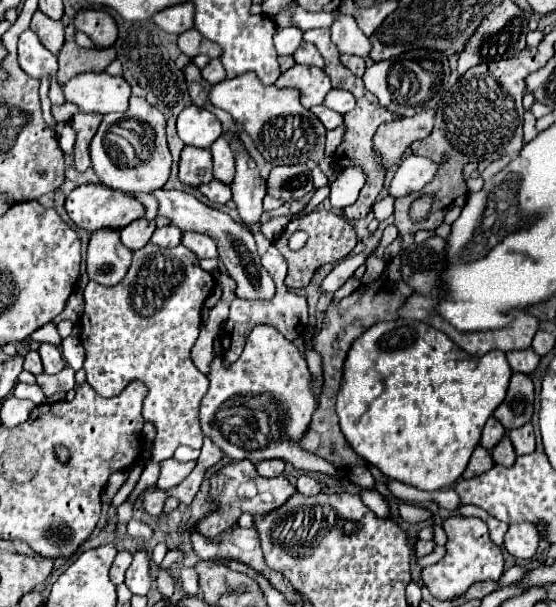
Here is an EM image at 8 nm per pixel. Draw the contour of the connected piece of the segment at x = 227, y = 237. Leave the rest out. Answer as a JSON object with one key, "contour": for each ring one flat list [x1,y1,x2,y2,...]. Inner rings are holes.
{"contour":[[161,188,161,190,151,192,151,196,155,196,155,200,159,202,157,214,171,220,173,226,181,228,183,232,207,234,209,238,215,240,217,250,219,250,219,258,221,258,225,270,237,282,237,296,239,298,251,298,251,300,253,298,265,298,267,300,275,294,275,284,273,284,271,276,267,274,267,270,261,266,253,234,249,228,245,228,245,224,233,220,229,214,225,214,221,210,205,206,195,196,191,196,183,190,163,190]]}

